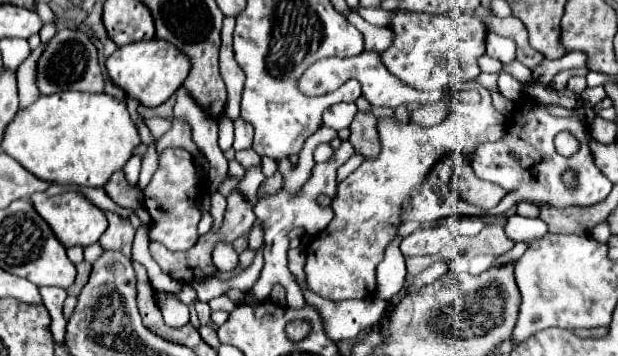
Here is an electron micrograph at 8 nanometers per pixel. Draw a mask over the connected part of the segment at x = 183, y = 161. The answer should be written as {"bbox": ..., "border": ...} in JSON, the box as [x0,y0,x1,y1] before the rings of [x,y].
{"bbox":[143,149,201,251],"border":[[[165,149],[161,153],[159,169],[155,171],[149,187],[143,191],[145,207],[153,219],[151,241],[159,241],[171,251],[187,251],[197,243],[197,223],[201,219],[201,211],[197,209],[197,193],[197,173],[191,153],[185,149]]]}

